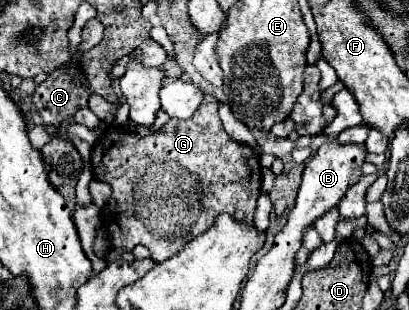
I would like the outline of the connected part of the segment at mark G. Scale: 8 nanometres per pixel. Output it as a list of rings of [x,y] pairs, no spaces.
[[[205,94],[203,104],[189,120],[171,118],[163,128],[149,136],[139,136],[133,132],[121,132],[119,128],[103,136],[91,154],[93,176],[97,180],[109,182],[113,188],[111,200],[105,204],[101,220],[111,238],[111,252],[107,262],[121,258],[125,250],[143,244],[149,248],[153,260],[163,262],[183,248],[183,244],[201,232],[205,232],[221,212],[229,212],[237,220],[253,222],[255,202],[261,192],[261,166],[259,156],[247,144],[233,140],[221,124],[217,98]]]

